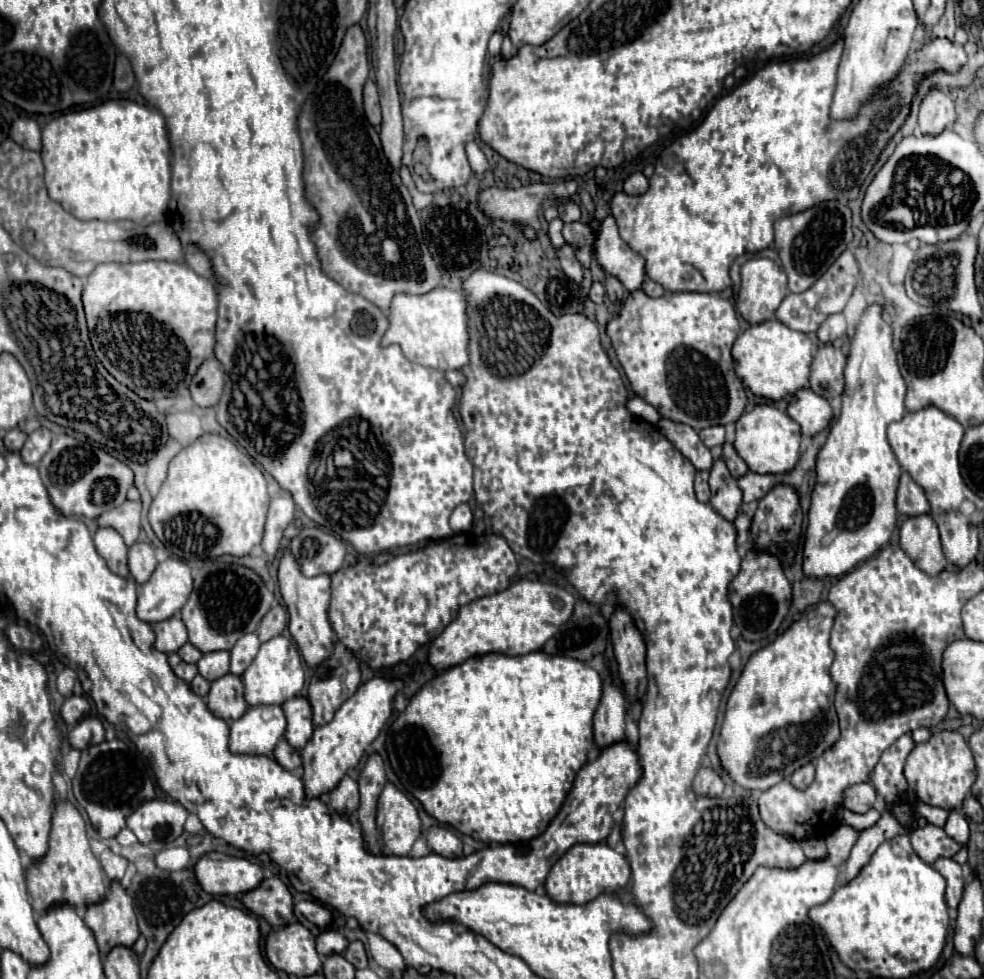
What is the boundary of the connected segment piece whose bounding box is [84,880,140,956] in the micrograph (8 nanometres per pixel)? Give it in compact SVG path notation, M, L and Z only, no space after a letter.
M116 880L110 882L108 892L100 902L84 908L84 920L94 930L102 956L106 956L114 944L132 946L140 934L132 898Z

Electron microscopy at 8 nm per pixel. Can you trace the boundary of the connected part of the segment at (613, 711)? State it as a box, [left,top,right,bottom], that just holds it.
[594,680,626,748]

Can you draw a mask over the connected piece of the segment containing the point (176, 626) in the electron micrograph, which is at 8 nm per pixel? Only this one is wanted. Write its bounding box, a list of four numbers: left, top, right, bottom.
[154,616,188,654]

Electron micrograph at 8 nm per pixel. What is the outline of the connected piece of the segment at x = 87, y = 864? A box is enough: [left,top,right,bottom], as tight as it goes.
[26,796,106,914]

